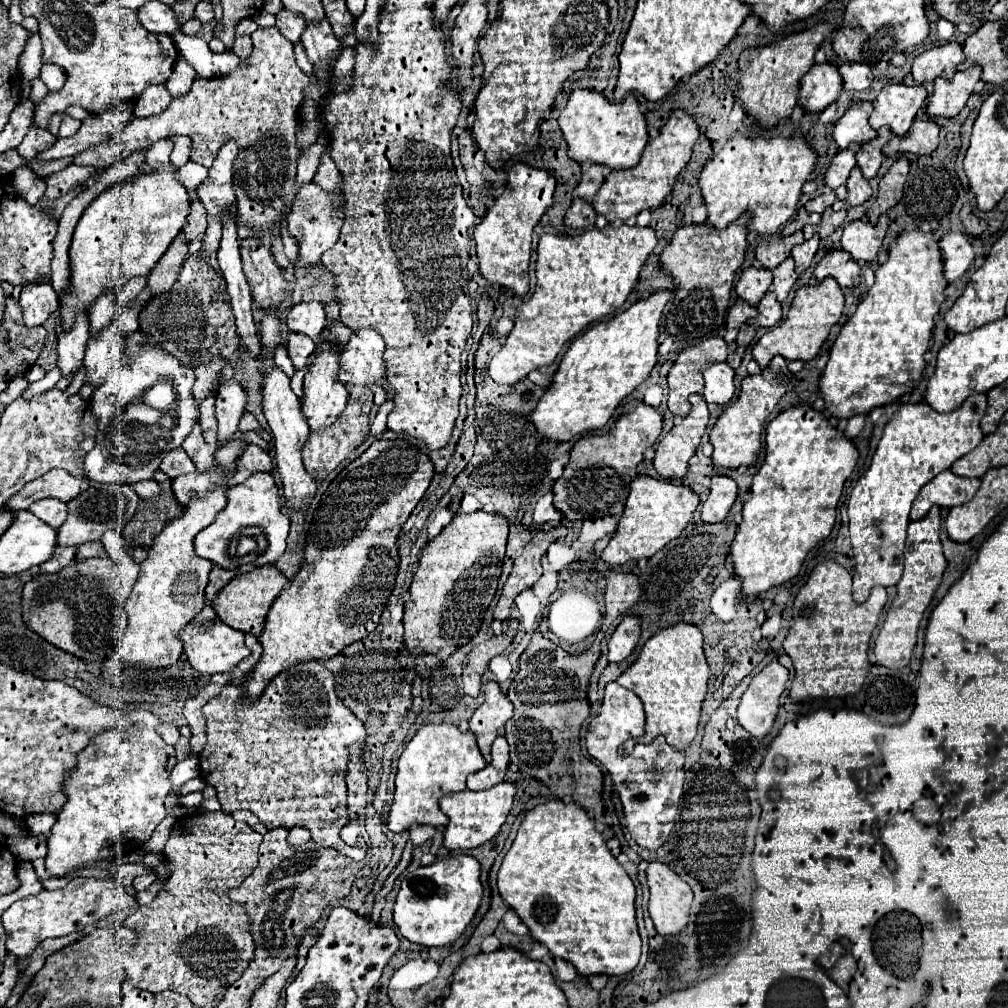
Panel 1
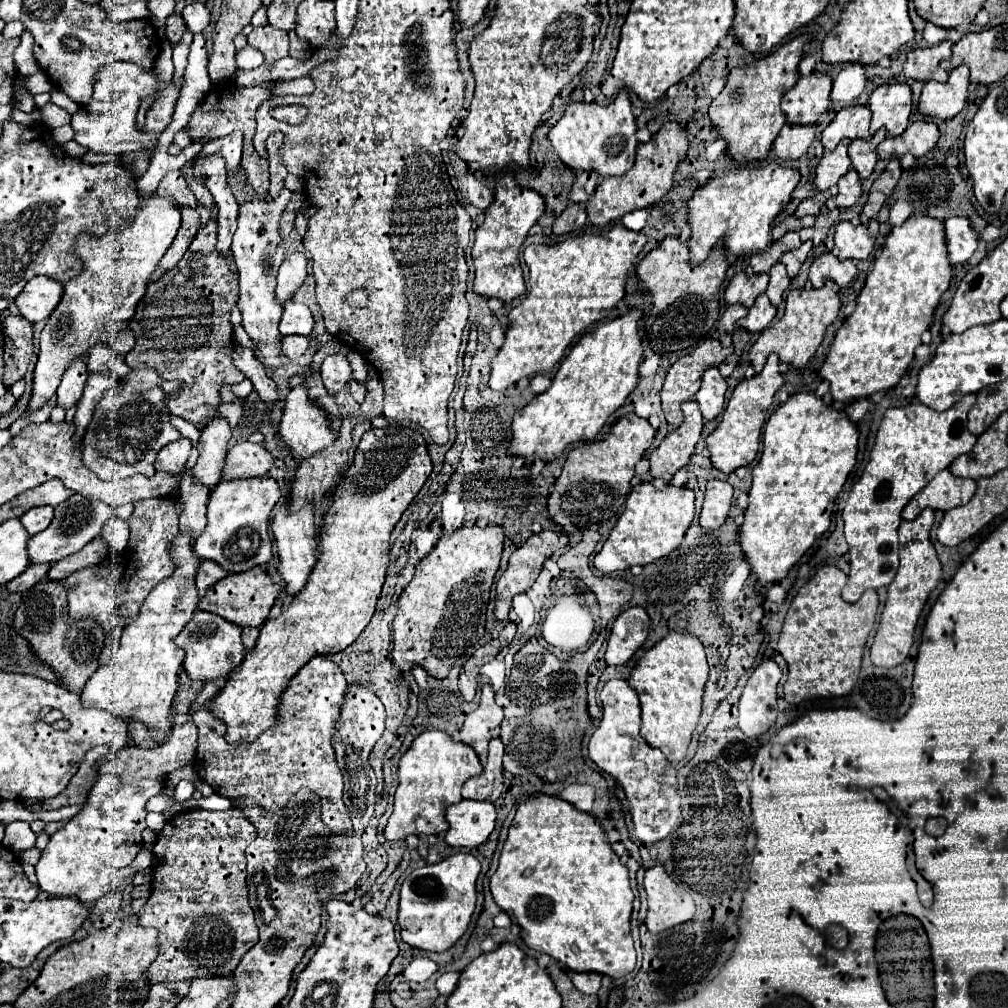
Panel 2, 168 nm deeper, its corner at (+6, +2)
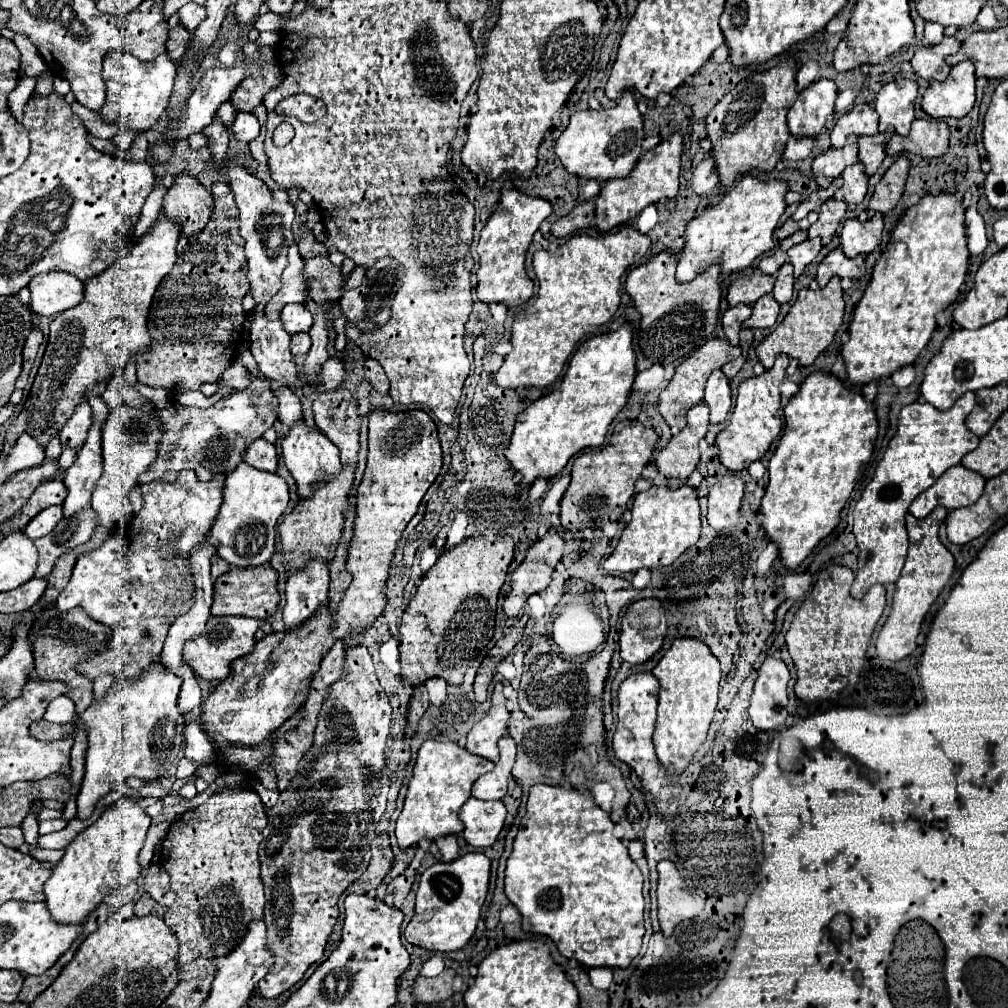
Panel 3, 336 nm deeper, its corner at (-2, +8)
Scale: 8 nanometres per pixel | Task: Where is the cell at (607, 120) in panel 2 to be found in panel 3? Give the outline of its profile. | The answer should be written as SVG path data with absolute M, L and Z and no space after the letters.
M623 92L615 108L575 112L571 116L569 126L555 144L555 154L559 156L561 164L569 174L605 182L631 174L639 156L643 154L641 142L643 142L643 118L637 110L633 94Z

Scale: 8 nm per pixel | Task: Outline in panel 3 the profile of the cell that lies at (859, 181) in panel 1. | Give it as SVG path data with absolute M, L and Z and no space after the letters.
M853 164L849 168L845 168L843 172L843 200L847 204L859 204L863 202L865 194L867 194L867 176L863 172L861 164Z

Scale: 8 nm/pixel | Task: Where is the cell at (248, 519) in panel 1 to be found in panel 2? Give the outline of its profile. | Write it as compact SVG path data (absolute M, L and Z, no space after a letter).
M269 476L219 482L209 494L207 526L193 544L197 556L201 560L217 562L229 574L247 572L255 566L267 564L273 558L273 546L269 538L269 516L279 498L279 484Z

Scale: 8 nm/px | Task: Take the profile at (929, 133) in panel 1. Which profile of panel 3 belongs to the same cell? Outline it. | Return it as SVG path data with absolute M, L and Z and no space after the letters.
M913 120L911 132L907 138L895 134L885 152L889 156L911 152L923 158L939 158L947 152L949 146L949 126L943 120Z

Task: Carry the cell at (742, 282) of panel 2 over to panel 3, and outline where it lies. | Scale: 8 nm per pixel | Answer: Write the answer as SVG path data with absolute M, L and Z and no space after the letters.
M753 272L753 274L745 274L741 278L737 278L729 290L727 290L727 304L729 306L737 306L739 302L743 304L753 304L757 302L757 298L769 294L773 290L775 278L767 276L763 272Z

